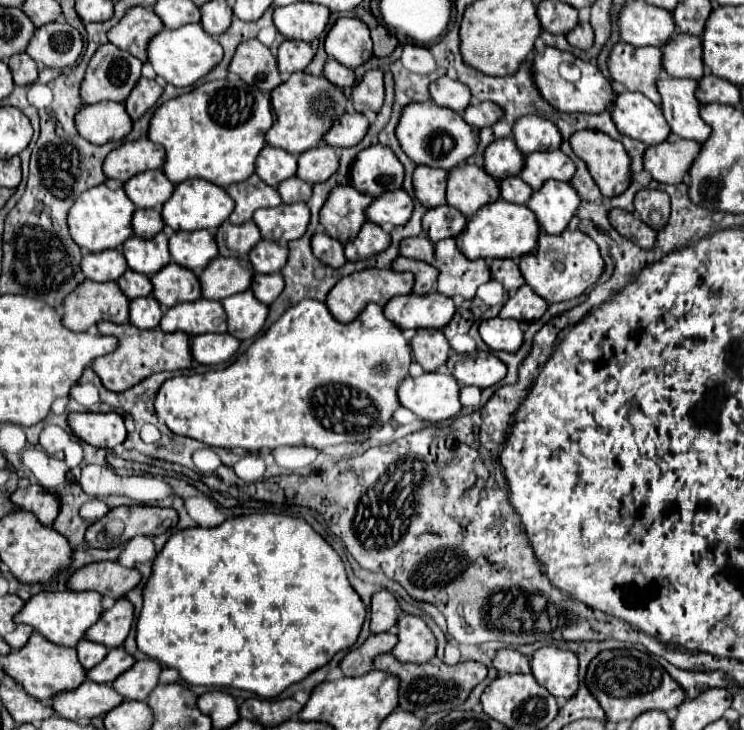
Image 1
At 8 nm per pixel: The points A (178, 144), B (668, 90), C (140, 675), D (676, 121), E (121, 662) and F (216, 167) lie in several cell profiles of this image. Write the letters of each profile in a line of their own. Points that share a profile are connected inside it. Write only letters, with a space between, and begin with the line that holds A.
A F
B D
C
E

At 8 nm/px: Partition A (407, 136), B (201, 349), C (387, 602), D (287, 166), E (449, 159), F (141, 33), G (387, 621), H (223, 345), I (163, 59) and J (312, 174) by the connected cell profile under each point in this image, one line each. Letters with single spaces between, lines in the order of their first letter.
A E
B H
C G
D
F
I
J

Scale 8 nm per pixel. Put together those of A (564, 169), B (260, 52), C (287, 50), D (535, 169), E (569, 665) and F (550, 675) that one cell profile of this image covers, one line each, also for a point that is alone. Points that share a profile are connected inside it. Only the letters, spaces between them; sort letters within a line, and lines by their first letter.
A D
B
C
E F

